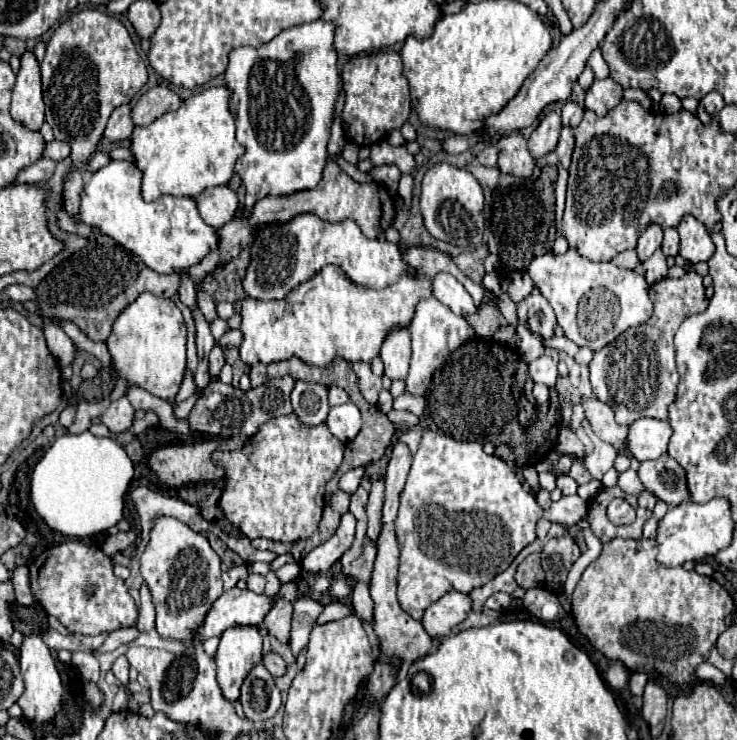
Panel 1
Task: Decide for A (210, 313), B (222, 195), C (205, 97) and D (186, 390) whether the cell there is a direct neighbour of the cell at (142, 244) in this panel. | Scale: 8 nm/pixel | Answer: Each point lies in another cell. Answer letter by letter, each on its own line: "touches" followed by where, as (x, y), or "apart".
A: touches (201, 313)
B: touches (202, 217)
C: touches (162, 194)
D: touches (194, 384)

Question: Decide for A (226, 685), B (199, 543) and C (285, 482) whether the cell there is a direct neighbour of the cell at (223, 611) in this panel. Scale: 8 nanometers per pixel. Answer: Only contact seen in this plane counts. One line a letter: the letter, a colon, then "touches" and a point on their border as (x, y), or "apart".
A: touches (238, 625)
B: touches (204, 617)
C: apart

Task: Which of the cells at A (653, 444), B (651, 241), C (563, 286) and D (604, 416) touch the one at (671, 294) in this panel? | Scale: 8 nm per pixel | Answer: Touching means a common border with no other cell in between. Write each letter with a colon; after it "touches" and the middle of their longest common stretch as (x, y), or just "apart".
A: touches (647, 417)
B: apart
C: touches (636, 326)
D: touches (612, 411)

